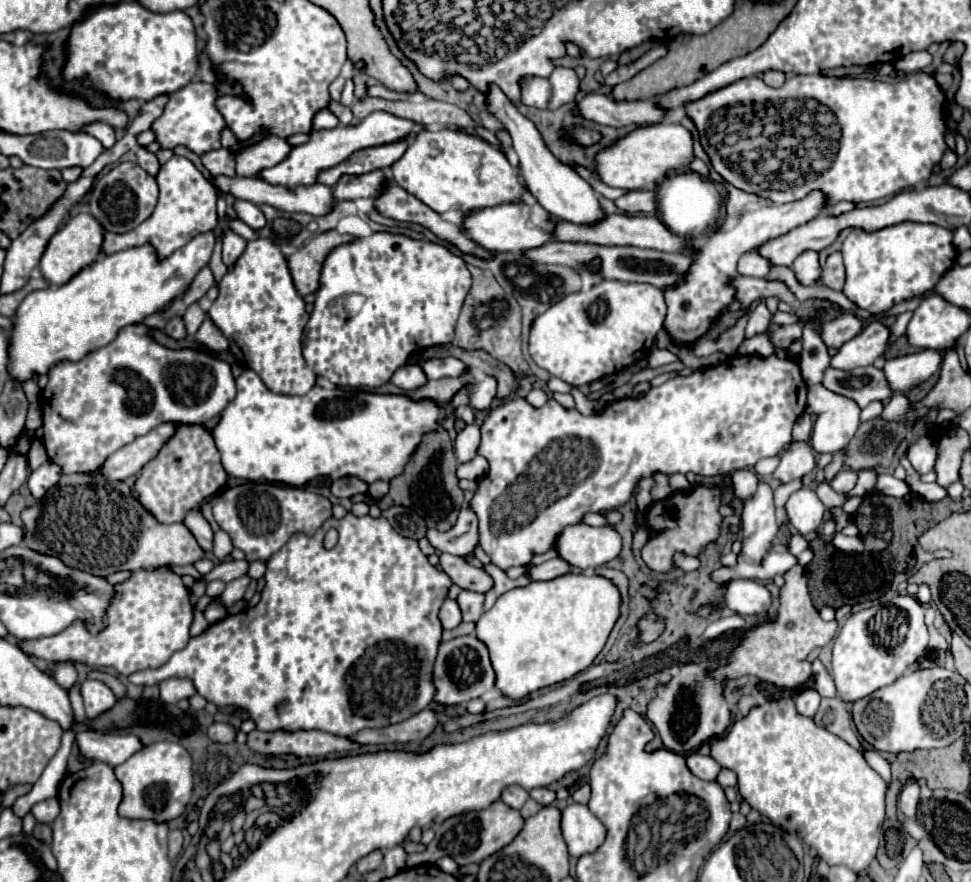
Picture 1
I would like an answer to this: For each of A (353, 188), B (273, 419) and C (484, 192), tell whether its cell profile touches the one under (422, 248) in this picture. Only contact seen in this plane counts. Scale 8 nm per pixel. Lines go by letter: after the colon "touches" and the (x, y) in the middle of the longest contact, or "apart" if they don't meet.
A: apart
B: touches (353, 387)
C: apart

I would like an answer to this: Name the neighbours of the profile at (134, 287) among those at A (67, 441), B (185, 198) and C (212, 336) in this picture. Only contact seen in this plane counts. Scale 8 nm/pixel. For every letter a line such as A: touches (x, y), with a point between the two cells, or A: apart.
A: touches (93, 350)
B: touches (154, 249)
C: apart

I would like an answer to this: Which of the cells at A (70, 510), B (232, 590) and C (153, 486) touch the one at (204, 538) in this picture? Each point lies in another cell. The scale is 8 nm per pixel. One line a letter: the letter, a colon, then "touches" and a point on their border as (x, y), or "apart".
A: touches (194, 538)
B: apart
C: touches (188, 512)

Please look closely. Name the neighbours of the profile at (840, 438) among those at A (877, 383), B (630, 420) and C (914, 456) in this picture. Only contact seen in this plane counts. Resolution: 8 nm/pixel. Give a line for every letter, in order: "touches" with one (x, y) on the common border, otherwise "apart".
A: touches (842, 395)
B: touches (806, 398)
C: apart

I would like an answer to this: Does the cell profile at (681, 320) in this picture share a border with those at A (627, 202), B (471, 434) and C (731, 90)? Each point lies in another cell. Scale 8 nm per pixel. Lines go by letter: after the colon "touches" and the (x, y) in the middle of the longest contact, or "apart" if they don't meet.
A: apart
B: apart
C: touches (806, 195)

